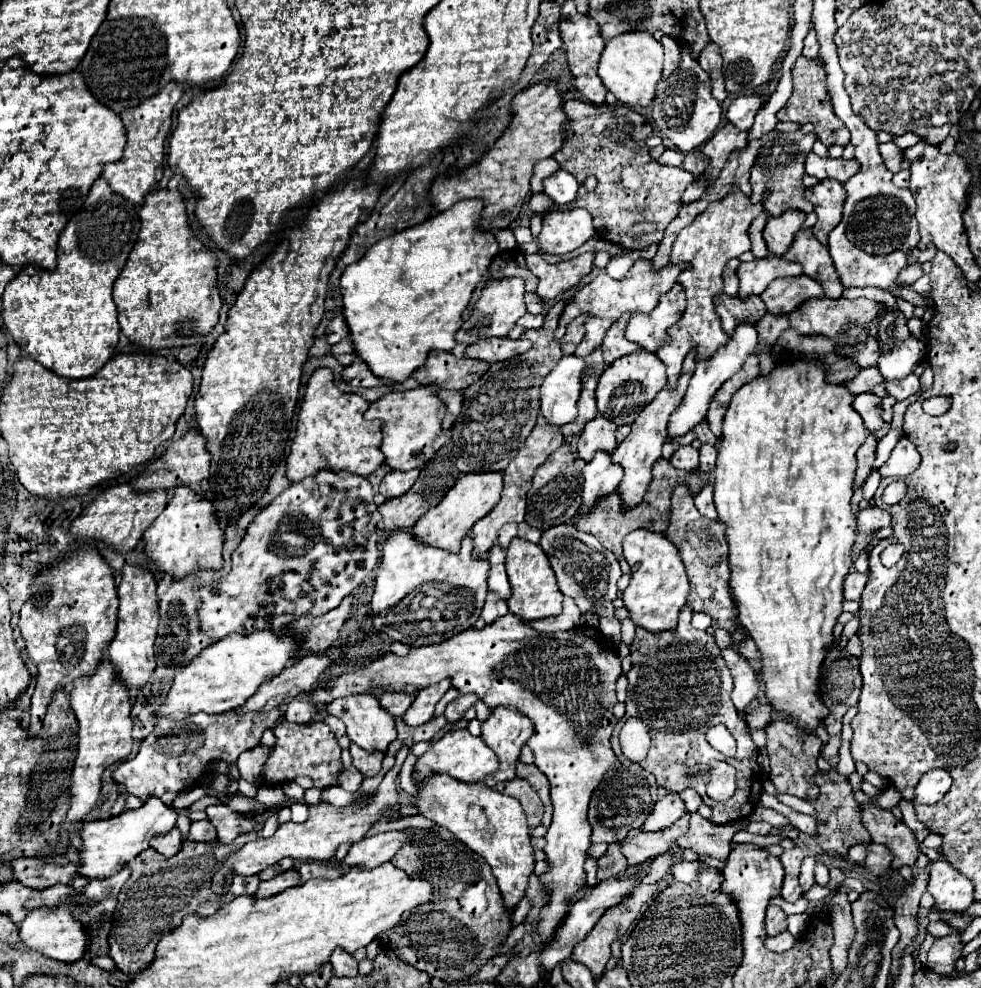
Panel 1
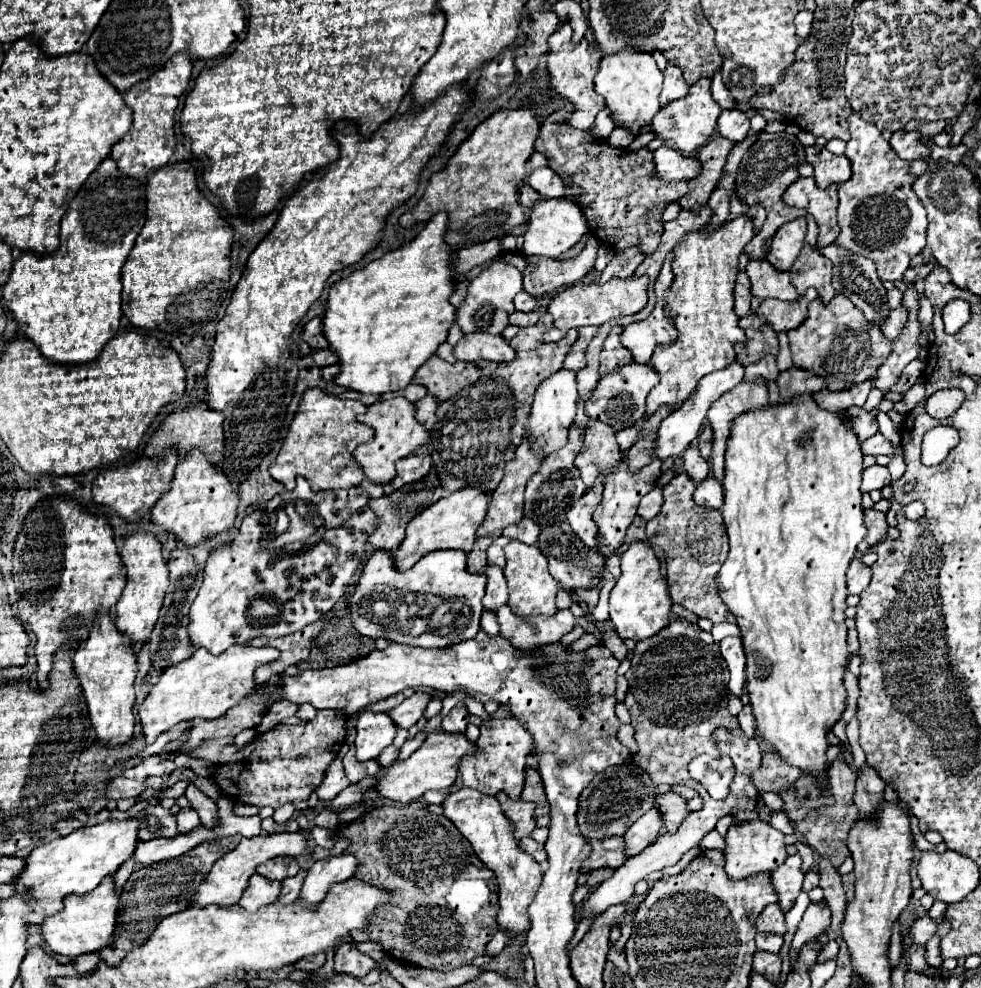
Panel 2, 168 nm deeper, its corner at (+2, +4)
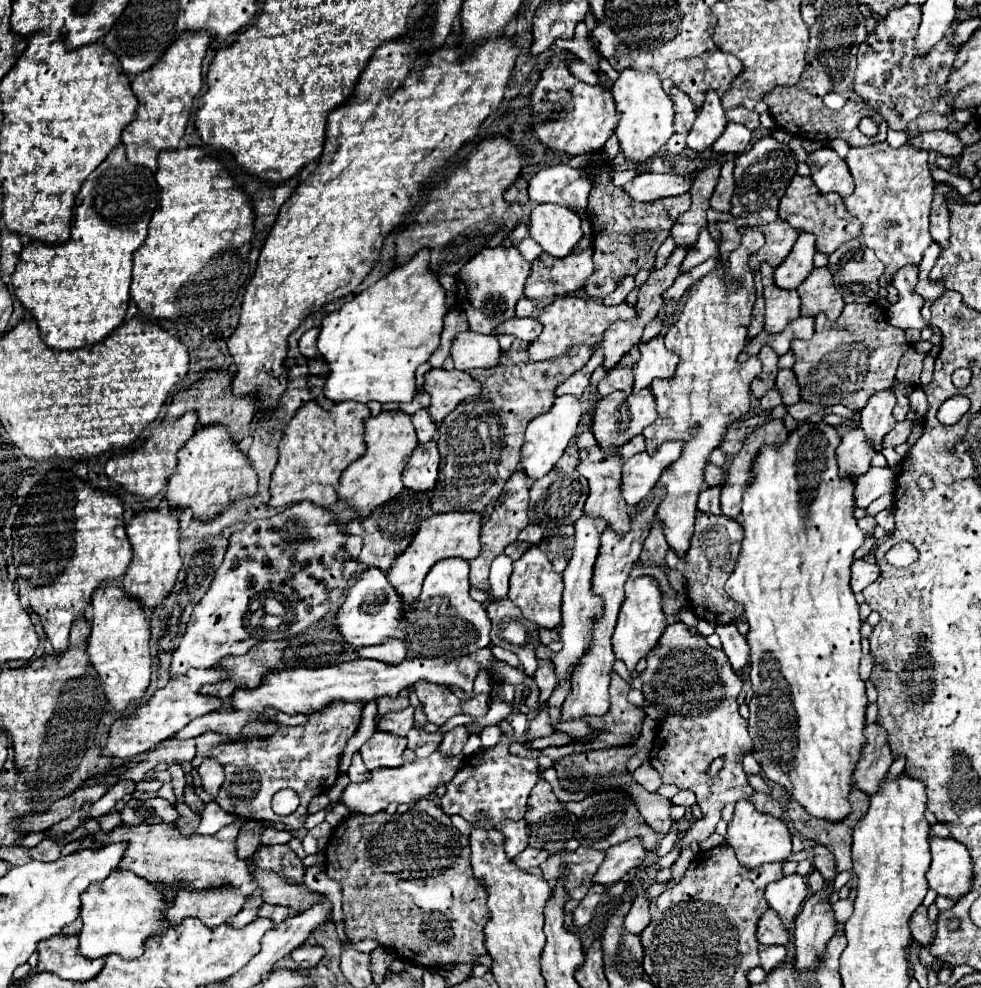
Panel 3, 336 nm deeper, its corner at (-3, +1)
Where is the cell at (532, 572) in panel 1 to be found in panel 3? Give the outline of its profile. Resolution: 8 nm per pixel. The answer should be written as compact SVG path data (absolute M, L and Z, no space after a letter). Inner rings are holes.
M530 547L526 549L526 553L514 561L514 569L510 575L510 591L508 591L508 599L520 607L522 615L526 619L530 619L532 623L536 623L538 627L548 627L554 629L560 625L560 615L562 615L562 575L558 575L552 569L552 563L548 561L546 553L540 551L538 547Z

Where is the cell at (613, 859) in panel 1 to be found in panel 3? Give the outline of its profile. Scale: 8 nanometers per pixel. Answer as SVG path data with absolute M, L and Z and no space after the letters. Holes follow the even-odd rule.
M594 883L590 889L588 889L588 893L586 893L586 897L580 901L580 905L574 909L574 925L576 927L582 927L582 925L588 925L590 923L590 919L594 917L594 911L600 907L600 903L602 903L602 897L604 897L604 893L606 893L606 887L604 885L598 885L598 883Z

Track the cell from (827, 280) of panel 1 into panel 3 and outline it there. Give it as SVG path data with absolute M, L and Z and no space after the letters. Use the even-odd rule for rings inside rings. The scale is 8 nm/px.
M828 267L812 269L810 277L806 277L806 281L802 281L802 285L798 285L796 291L802 299L802 315L824 313L830 321L834 321L844 309L842 295L834 287L834 279L830 277Z

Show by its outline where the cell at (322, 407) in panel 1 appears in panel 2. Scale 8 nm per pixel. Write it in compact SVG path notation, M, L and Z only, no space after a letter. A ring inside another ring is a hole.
M321 388L305 390L299 410L283 440L283 448L269 466L271 478L281 482L287 490L295 488L297 476L303 476L311 484L313 492L359 486L363 476L361 470L353 466L353 450L359 444L373 440L373 430L355 420L355 414L365 410L367 406L359 400L339 400L325 394Z

